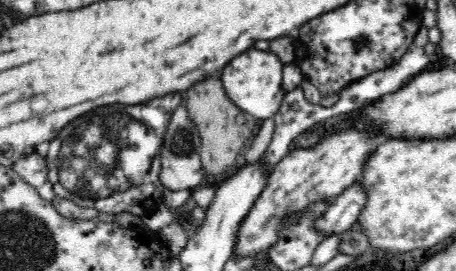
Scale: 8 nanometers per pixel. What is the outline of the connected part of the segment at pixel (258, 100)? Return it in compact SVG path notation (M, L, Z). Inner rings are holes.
M250 49L238 55L222 69L222 83L226 87L228 97L245 114L252 115L258 122L274 118L285 96L282 87L283 64L282 60L270 49L266 51Z

